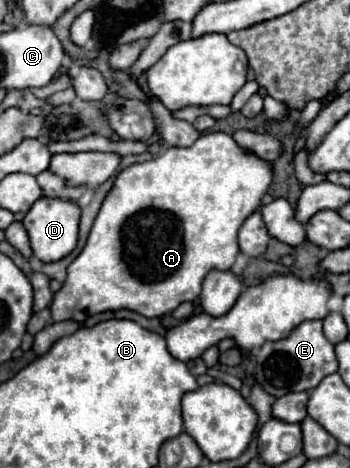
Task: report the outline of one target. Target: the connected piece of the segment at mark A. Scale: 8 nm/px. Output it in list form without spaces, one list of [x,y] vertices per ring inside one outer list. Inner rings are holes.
[[[223,132],[203,134],[193,146],[167,148],[167,152],[149,162],[129,166],[117,176],[115,186],[107,194],[85,248],[69,264],[67,280],[63,288],[55,292],[49,306],[49,322],[67,320],[69,308],[79,308],[85,316],[127,308],[145,318],[159,318],[183,302],[193,302],[201,292],[207,272],[229,270],[235,264],[239,254],[239,226],[259,208],[269,184],[271,166],[239,148],[235,140]]]

